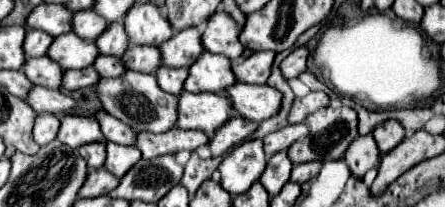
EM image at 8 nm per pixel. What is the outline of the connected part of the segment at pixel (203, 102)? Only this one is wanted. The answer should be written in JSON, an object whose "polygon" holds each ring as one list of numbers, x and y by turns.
{"polygon":[[181,91,177,103,177,127,199,129,211,135,225,119,231,117,229,99,217,93,189,93]]}

